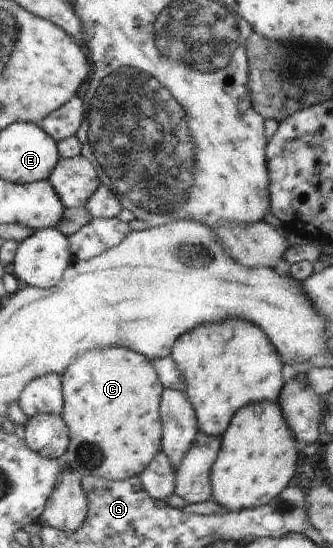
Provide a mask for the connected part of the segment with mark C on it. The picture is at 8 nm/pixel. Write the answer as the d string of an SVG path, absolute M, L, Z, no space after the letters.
M125 347L91 349L68 364L62 374L62 419L68 428L69 444L63 456L65 466L81 476L125 480L140 474L162 448L160 398L164 389L155 367L146 356Z

